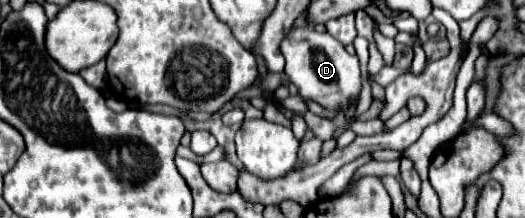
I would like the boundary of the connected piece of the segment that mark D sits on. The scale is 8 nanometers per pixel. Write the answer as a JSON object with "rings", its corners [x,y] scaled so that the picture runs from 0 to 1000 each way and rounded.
{"rings":[[[577,115],[554,133],[550,161],[535,197],[535,234],[543,252],[543,335],[550,372],[570,408],[570,436],[581,454],[596,454],[623,509],[650,509],[684,463],[691,362],[680,252],[665,252],[657,216],[638,188],[627,151],[604,151],[596,115]]]}

